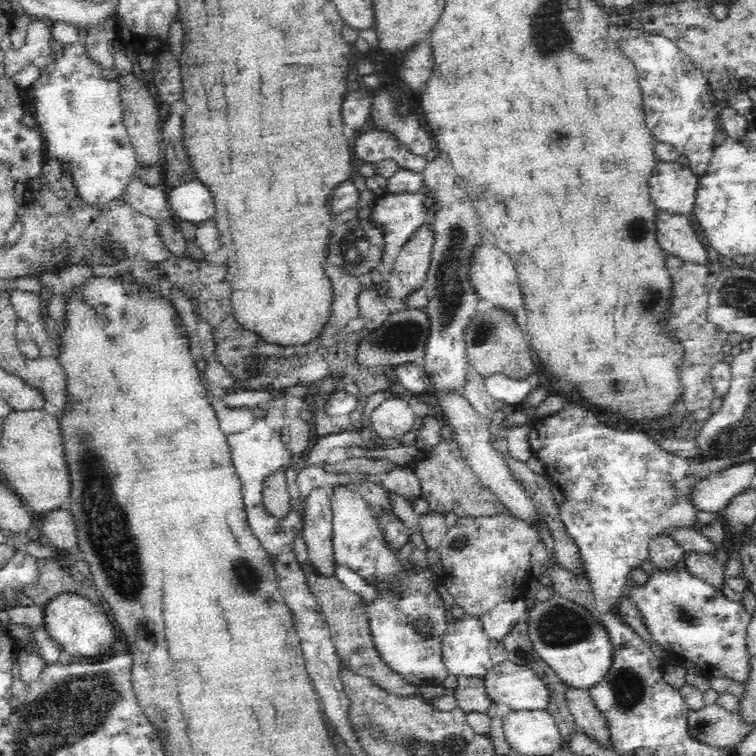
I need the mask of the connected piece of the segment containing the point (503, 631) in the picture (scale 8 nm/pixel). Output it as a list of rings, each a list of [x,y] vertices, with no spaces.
[[[522,599],[504,601],[477,616],[489,639],[502,641],[519,618],[526,617],[529,603]]]

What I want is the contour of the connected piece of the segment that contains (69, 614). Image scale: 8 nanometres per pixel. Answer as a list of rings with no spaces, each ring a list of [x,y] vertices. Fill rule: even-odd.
[[[60,593],[44,605],[43,628],[60,650],[72,656],[107,656],[115,644],[115,630],[112,618],[106,616],[101,604],[74,593]]]

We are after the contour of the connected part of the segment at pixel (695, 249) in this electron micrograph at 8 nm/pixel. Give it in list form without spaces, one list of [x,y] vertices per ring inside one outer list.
[[[657,211],[658,243],[667,255],[674,255],[686,263],[708,264],[708,250],[700,242],[692,220],[685,214]]]

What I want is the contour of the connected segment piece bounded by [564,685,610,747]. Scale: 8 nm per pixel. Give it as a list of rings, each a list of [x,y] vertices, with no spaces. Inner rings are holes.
[[[568,685],[565,687],[564,699],[566,699],[570,714],[574,717],[574,722],[588,736],[602,741],[606,747],[610,747],[610,735],[605,716],[594,706],[589,690]]]

